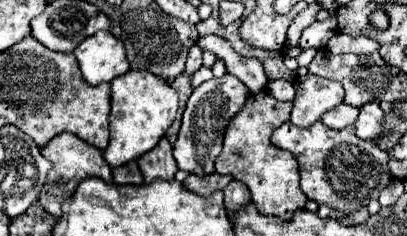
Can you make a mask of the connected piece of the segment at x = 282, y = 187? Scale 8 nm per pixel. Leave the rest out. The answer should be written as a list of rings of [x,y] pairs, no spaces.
[[[269,90],[251,94],[243,112],[231,120],[231,128],[227,128],[227,136],[223,142],[223,150],[217,156],[215,172],[231,174],[241,180],[253,196],[253,204],[265,216],[277,216],[281,220],[291,220],[297,210],[303,210],[307,204],[307,196],[299,186],[299,164],[291,152],[285,152],[271,144],[271,134],[281,124],[289,122],[291,102],[281,102],[271,96]]]

